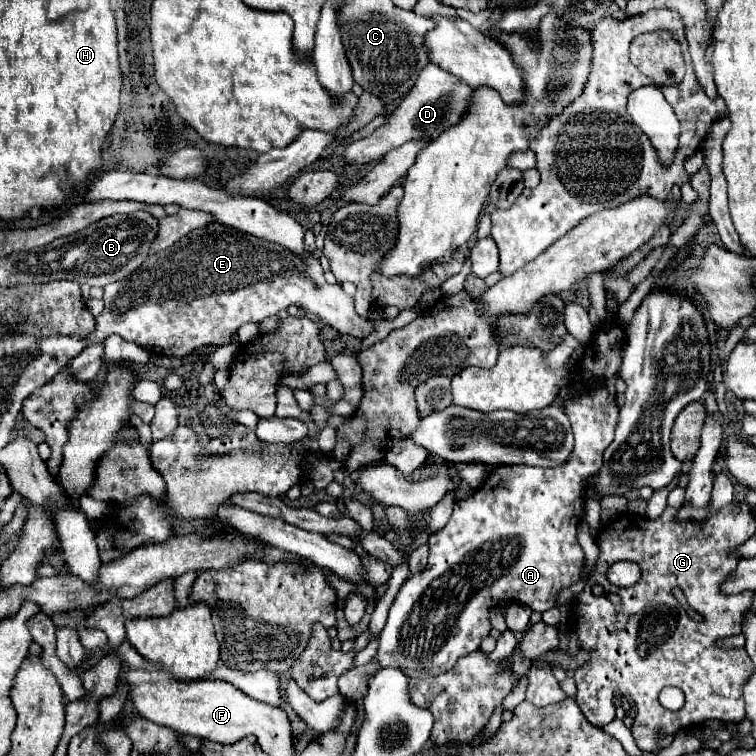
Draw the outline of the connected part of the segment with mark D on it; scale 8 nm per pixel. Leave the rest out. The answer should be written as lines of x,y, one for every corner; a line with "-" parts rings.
428,63
420,71
410,93
404,97
400,107
396,107
392,111
392,115
386,119
386,123
380,125
376,131
372,131
368,137
354,141
346,147
346,163
374,165
390,149
396,149
396,147
404,145
406,141
414,141
414,139
434,141
436,137
442,135
442,131
446,131
446,127
452,127
454,123
458,123
458,119
462,119
462,115
468,111
468,107
472,103
472,93
474,93
474,89
470,85
460,83
458,77
442,71
442,67

